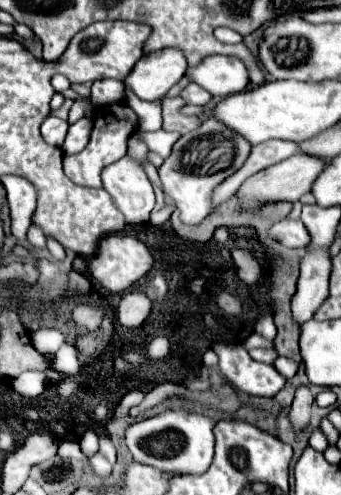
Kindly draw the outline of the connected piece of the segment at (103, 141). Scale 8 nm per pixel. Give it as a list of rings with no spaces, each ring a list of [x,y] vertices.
[[[126,102],[100,106],[100,108],[96,108],[96,112],[98,114],[94,114],[94,130],[92,130],[88,146],[82,152],[78,152],[78,154],[66,154],[64,156],[64,172],[66,172],[66,176],[74,184],[92,186],[92,188],[100,188],[102,186],[102,180],[100,180],[102,168],[106,168],[108,164],[116,162],[116,160],[120,160],[126,154],[128,138],[134,134],[136,126],[138,126],[138,116],[134,114],[134,110]]]

